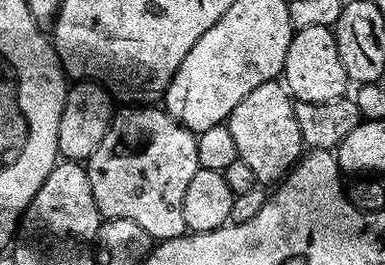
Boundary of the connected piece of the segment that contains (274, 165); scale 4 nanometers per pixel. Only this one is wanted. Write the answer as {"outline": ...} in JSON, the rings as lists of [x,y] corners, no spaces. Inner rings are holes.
{"outline":[[[276,80],[250,90],[250,94],[234,106],[226,123],[230,135],[234,137],[237,157],[254,170],[257,181],[264,186],[283,180],[292,171],[305,147],[302,130],[298,130],[295,103],[287,87]]]}

